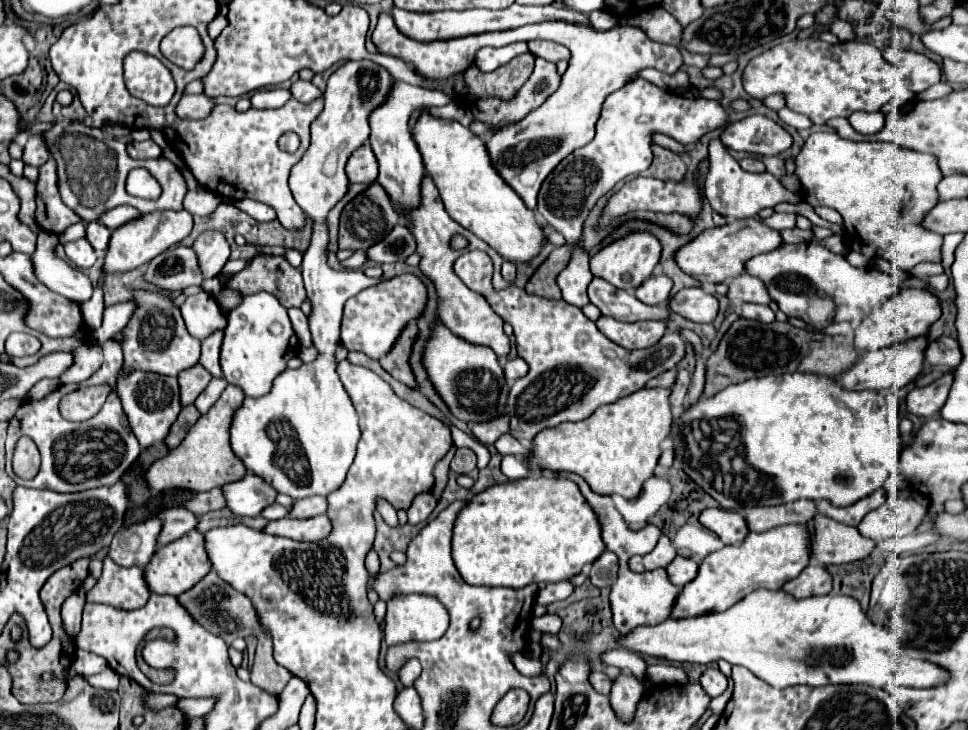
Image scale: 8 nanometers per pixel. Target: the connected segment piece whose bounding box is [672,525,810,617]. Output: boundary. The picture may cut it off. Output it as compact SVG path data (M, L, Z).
M782 525L764 533L748 533L742 543L710 553L700 563L696 579L684 585L680 597L676 597L672 617L698 617L700 613L724 611L756 589L780 589L780 585L800 575L808 565L808 541L810 535L804 525Z

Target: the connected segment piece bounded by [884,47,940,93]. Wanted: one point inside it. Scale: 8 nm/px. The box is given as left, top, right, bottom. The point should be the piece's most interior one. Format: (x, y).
(921, 72)

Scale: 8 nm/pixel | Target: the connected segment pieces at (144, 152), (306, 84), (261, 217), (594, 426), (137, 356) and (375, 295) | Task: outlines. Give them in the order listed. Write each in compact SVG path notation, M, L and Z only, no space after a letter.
M146 139L146 141L140 141L140 143L130 141L128 143L128 153L134 159L154 159L154 157L160 157L162 149L152 139Z
M298 79L298 81L292 83L290 93L292 93L294 99L298 99L298 101L302 101L302 103L310 103L312 99L316 99L316 97L322 95L310 81L302 81L302 79Z
M240 199L240 201L232 201L232 203L234 203L238 209L242 209L244 213L252 215L254 219L258 219L258 221L272 221L272 219L276 217L274 209L272 209L272 207L268 207L268 205L264 205L264 203L260 203L260 201Z
M640 389L636 393L622 397L620 401L598 407L590 417L586 417L582 421L560 423L556 427L542 429L532 439L530 457L526 461L528 471L532 471L532 473L548 471L554 477L564 475L564 473L576 473L598 495L622 495L626 499L638 497L644 481L652 477L654 467L658 463L660 441L664 441L670 431L672 413L670 413L668 395L670 395L670 389Z
M136 291L136 301L140 303L130 323L124 327L124 369L166 373L168 377L178 377L180 371L190 369L200 359L200 341L192 337L182 321L180 309L166 299L164 291Z
M400 275L390 281L380 281L346 301L340 339L350 351L362 351L372 359L380 359L390 351L404 325L420 315L426 299L426 287L416 275Z

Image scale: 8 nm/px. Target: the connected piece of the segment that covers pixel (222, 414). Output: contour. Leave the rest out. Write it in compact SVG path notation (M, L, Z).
M228 385L220 399L212 405L212 409L202 415L188 431L188 435L182 439L182 443L172 449L164 459L154 461L148 471L144 473L144 481L148 483L148 487L152 491L164 491L164 489L188 489L194 493L200 491L210 491L214 487L222 487L228 485L232 481L238 481L240 477L244 477L246 469L242 465L242 461L232 453L230 449L230 421L232 421L232 413L240 407L244 399L242 389L236 389L234 385Z

